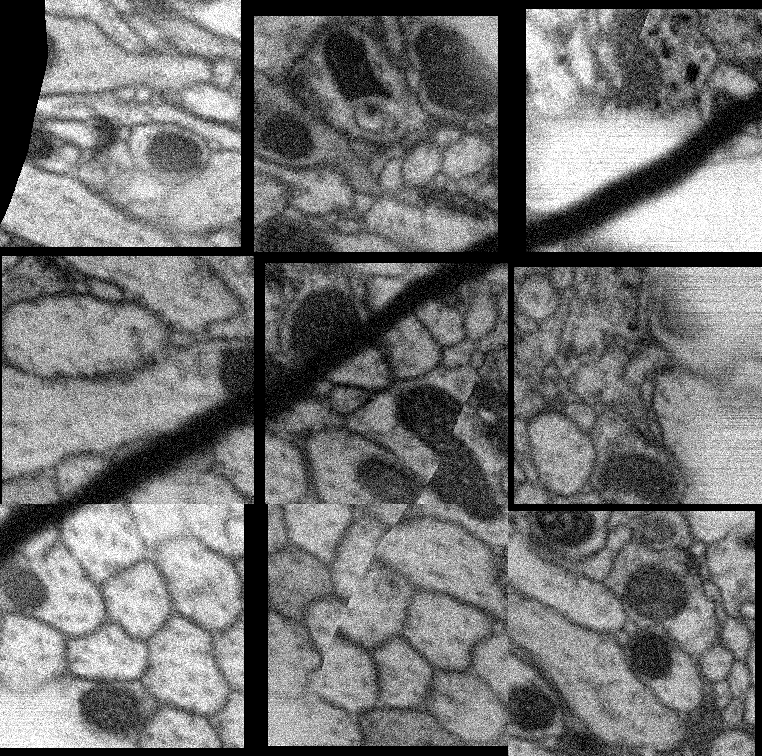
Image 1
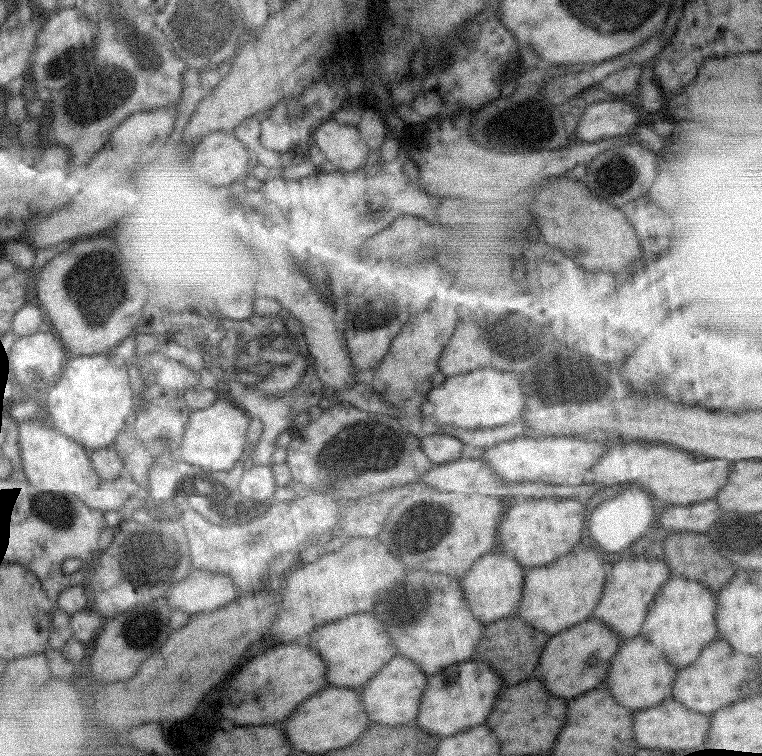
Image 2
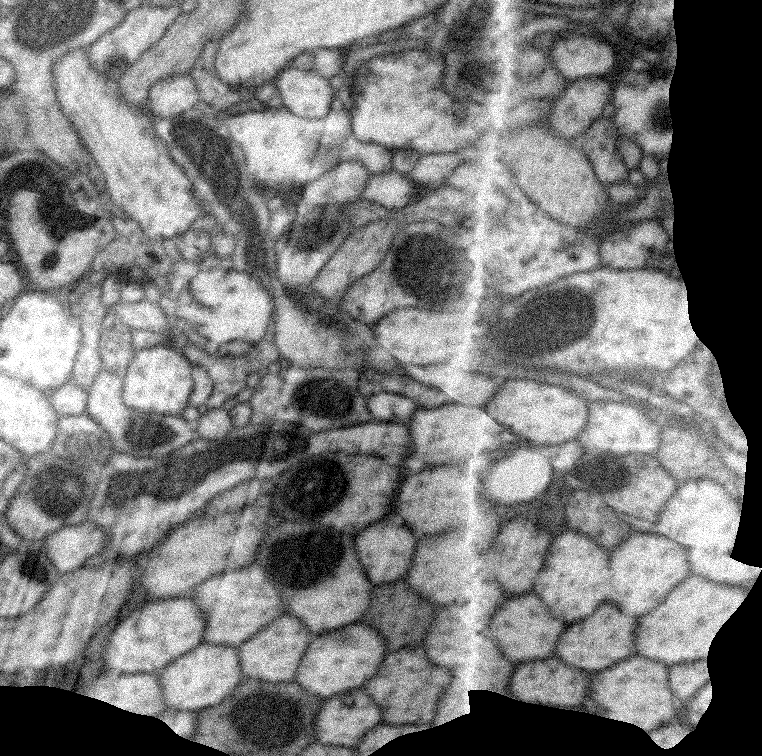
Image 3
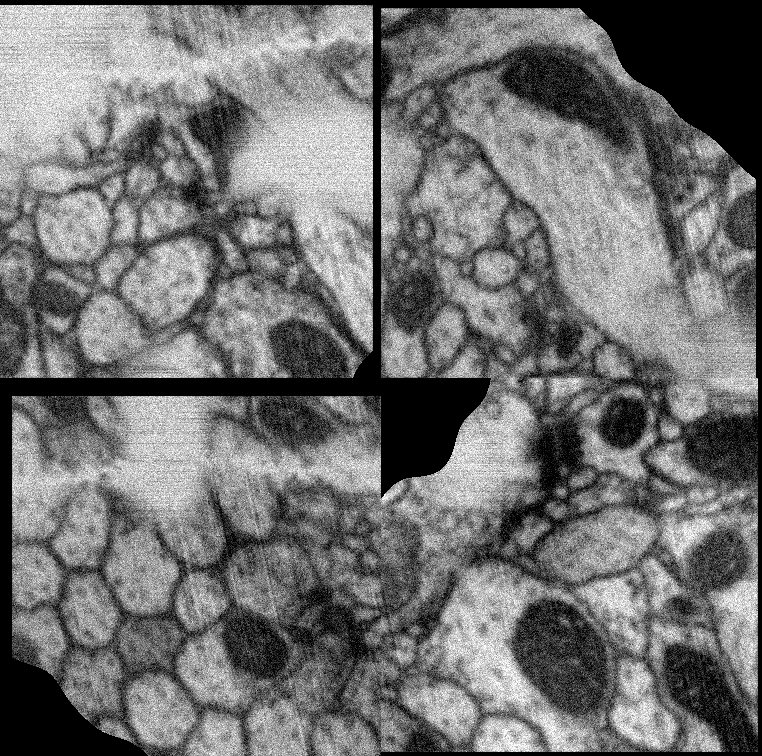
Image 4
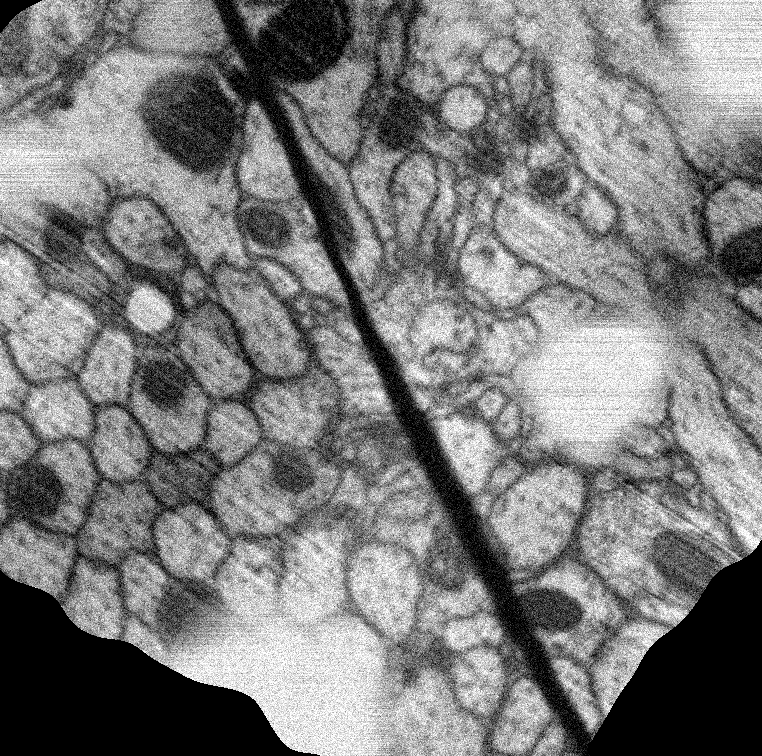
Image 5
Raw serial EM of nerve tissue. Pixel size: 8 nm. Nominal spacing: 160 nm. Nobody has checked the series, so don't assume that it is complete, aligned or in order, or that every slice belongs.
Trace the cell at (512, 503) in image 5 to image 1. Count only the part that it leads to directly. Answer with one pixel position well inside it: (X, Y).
(690, 410)

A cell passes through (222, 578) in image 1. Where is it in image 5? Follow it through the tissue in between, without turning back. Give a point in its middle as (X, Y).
(118, 446)

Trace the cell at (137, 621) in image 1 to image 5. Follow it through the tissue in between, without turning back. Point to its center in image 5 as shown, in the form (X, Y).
(60, 410)

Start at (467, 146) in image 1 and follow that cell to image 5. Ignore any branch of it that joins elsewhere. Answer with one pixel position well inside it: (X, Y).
(463, 110)

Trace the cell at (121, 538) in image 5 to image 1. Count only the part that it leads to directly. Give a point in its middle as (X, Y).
(276, 657)

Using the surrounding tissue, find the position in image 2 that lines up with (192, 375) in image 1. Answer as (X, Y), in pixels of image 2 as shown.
(626, 384)

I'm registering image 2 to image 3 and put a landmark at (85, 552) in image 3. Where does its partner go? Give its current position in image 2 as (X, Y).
(184, 613)

